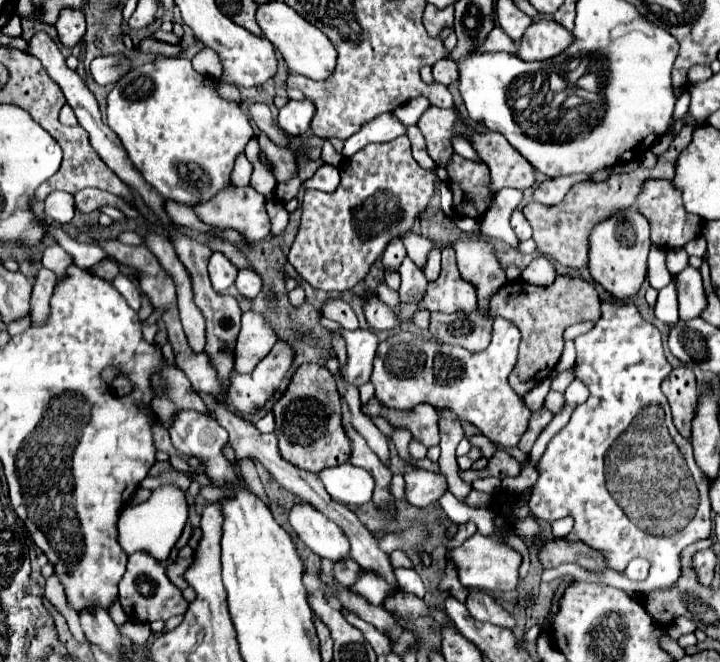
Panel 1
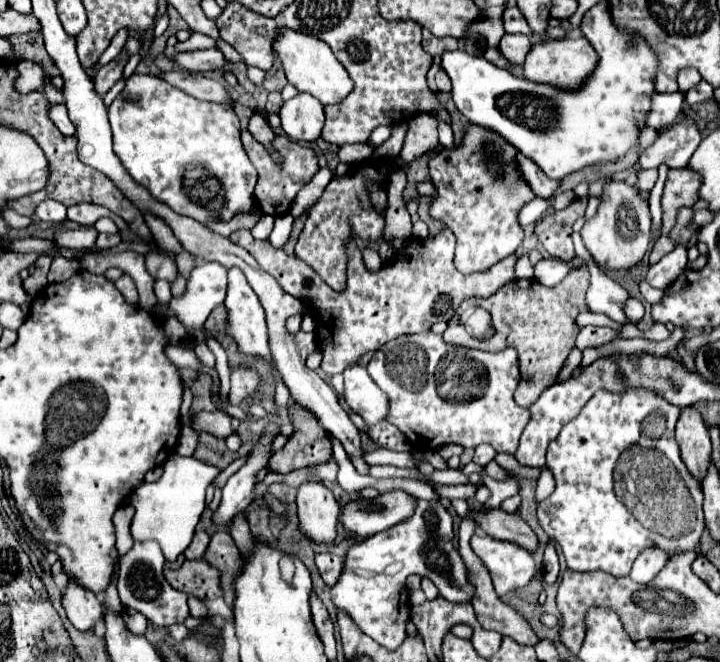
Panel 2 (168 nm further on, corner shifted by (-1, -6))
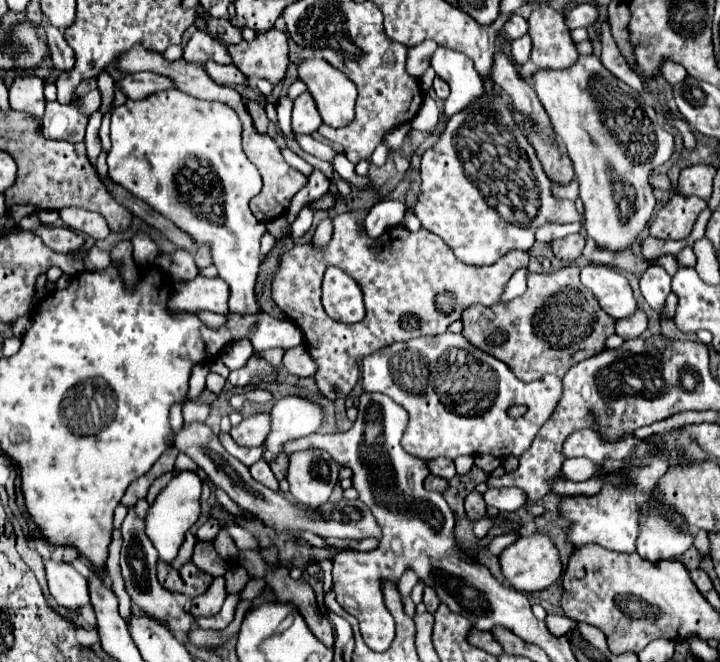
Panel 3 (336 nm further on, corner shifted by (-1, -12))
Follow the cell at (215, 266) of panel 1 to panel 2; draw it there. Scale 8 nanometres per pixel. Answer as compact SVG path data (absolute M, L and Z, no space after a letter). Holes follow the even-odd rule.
M216 262L198 264L188 278L186 292L168 306L156 304L164 318L176 316L186 328L200 330L210 312L226 298L226 268Z

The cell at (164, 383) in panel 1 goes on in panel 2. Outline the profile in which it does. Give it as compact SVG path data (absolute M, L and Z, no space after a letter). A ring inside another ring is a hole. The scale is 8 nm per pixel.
M222 410L216 412L200 412L198 416L194 416L194 422L198 422L202 426L202 430L218 436L218 438L226 438L230 434L234 434L232 428L232 418L228 414L224 414Z

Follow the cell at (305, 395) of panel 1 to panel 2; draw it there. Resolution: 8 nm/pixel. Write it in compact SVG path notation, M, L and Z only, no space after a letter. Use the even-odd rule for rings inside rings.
M294 402L290 404L294 434L288 444L270 458L270 468L274 472L292 472L312 464L322 464L332 454L332 444L328 432L316 426L316 420L306 410L300 410Z

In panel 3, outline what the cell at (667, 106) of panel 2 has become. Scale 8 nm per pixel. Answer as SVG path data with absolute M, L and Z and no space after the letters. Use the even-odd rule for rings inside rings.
M604 20L604 22L600 24L600 40L602 40L602 56L600 56L602 64L604 64L618 80L626 82L630 88L634 88L636 92L640 92L640 94L644 96L644 94L646 94L646 88L644 88L642 80L638 78L638 74L626 64L624 56L620 54L618 46L616 46L612 34L610 34L610 22L608 22L608 20Z

